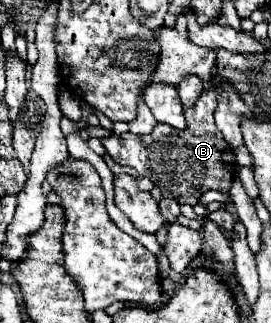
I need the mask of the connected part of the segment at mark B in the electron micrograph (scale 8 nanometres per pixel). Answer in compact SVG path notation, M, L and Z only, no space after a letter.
M212 86L208 90L202 90L196 104L184 110L187 123L184 130L176 130L168 124L158 122L154 130L146 136L138 138L132 132L128 132L124 134L124 138L120 138L112 134L108 138L100 138L100 142L116 164L130 166L140 176L150 178L160 188L164 198L172 198L180 204L194 206L198 204L200 196L208 190L218 190L228 196L238 166L234 160L234 152L230 150L228 142L222 138L222 132L214 122L214 110L218 106L220 96L220 88Z

